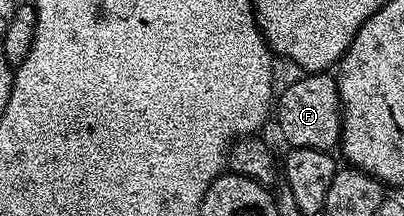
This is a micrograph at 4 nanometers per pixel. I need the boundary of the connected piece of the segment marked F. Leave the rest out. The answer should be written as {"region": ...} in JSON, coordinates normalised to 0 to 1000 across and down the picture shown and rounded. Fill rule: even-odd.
{"region":[[[755,338],[728,384],[715,384],[705,407],[693,407],[681,458],[681,569],[696,602],[700,639],[715,657],[718,685],[748,681],[750,690],[790,690],[822,704],[844,657],[844,454],[834,407],[834,370],[814,338]]]}

